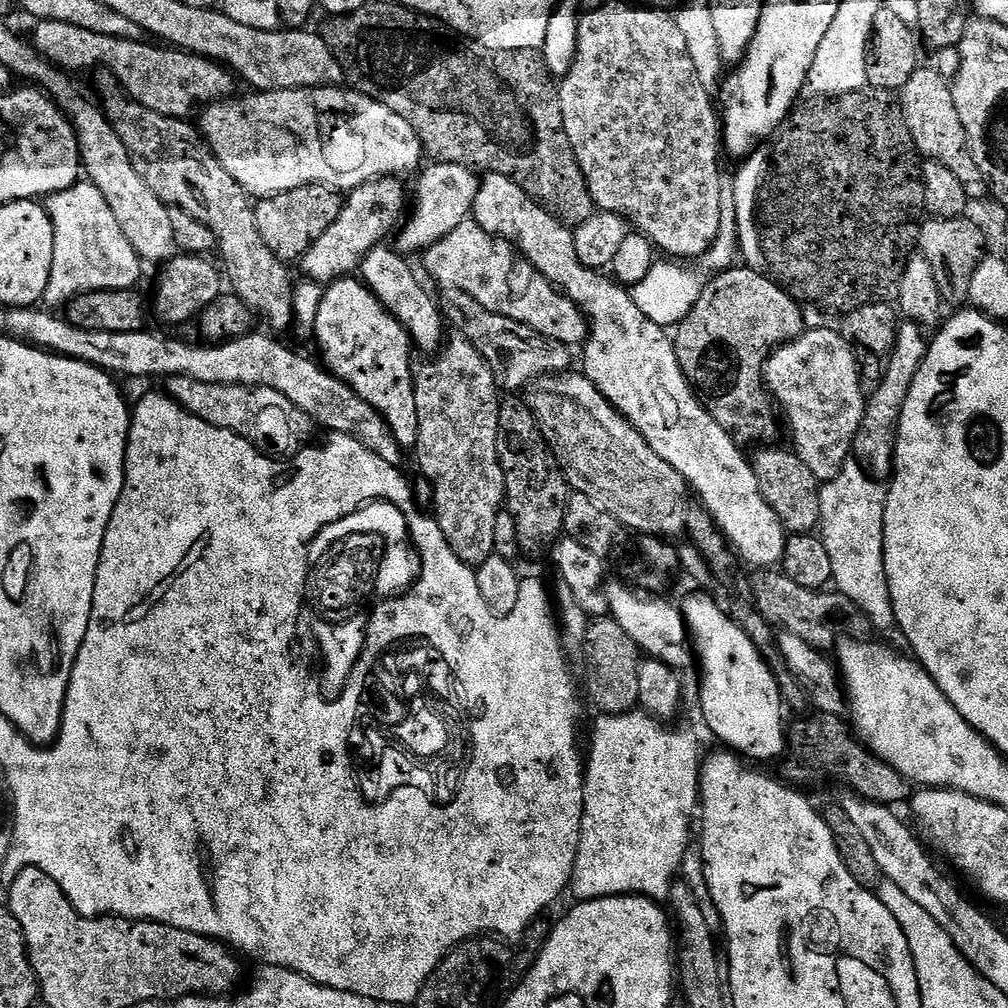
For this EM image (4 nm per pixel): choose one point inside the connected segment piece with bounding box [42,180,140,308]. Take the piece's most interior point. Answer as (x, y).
(83, 203)

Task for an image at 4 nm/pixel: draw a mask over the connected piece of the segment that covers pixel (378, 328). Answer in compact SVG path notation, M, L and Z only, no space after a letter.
M345 278L327 285L319 302L314 340L320 343L322 360L332 360L332 364L344 372L344 364L348 364L348 336L368 340L368 344L380 340L380 332L384 332L385 306L356 278Z

